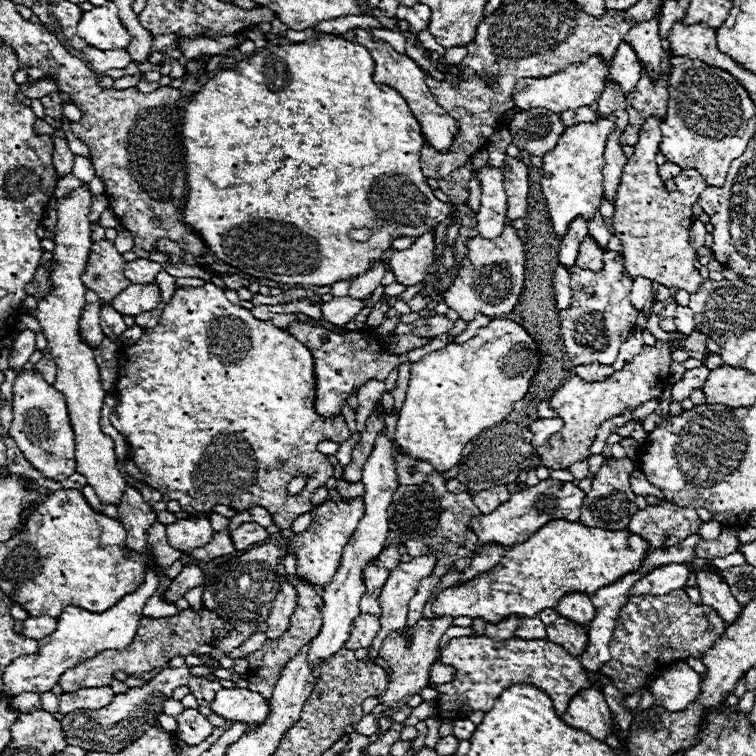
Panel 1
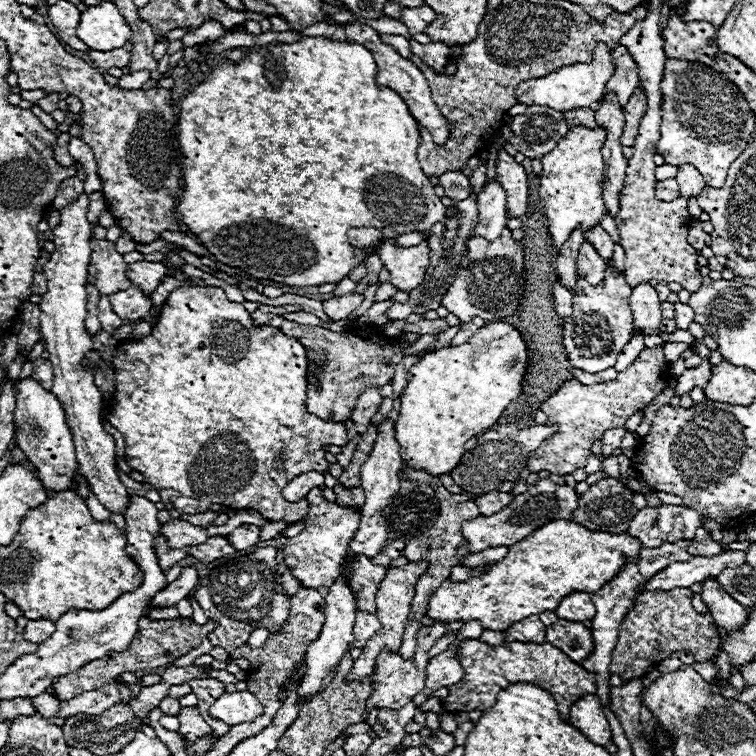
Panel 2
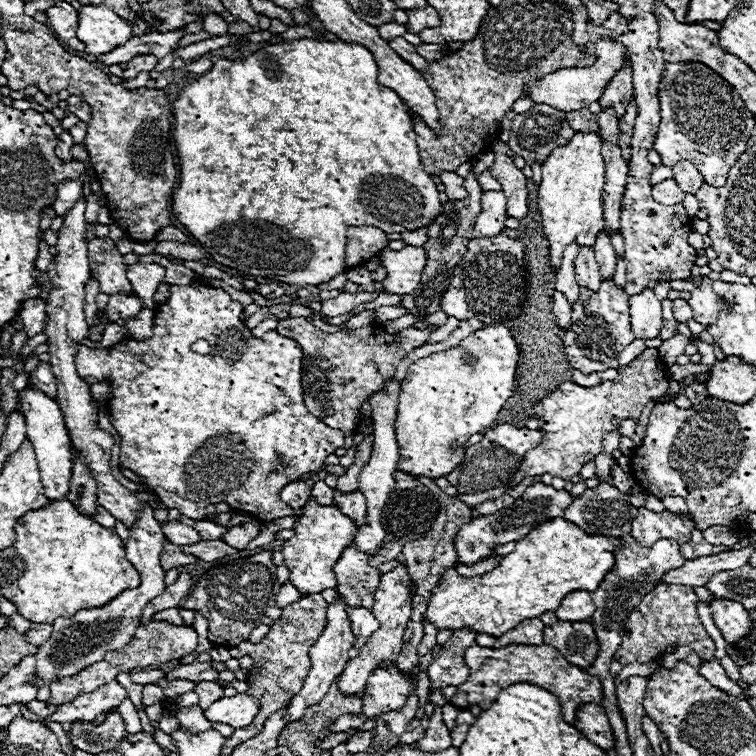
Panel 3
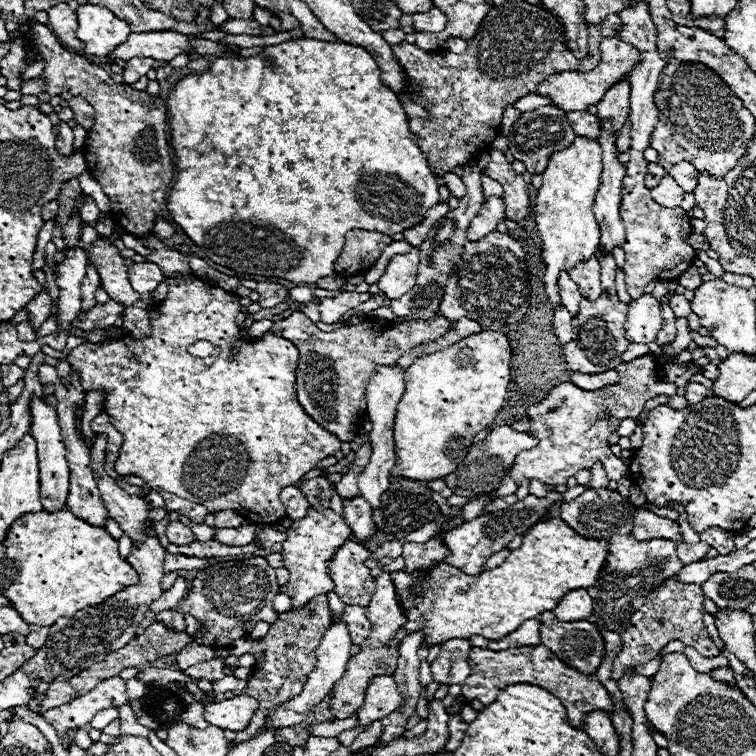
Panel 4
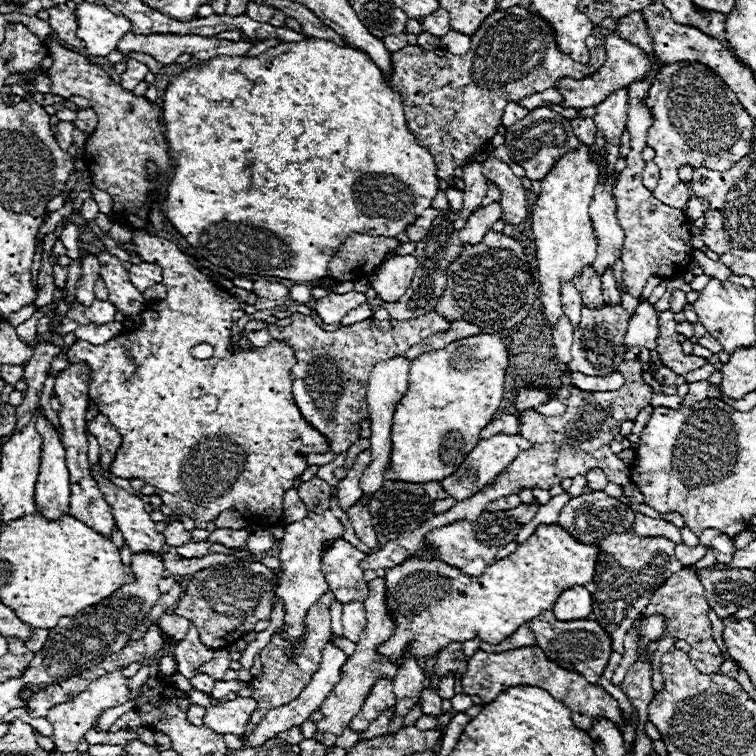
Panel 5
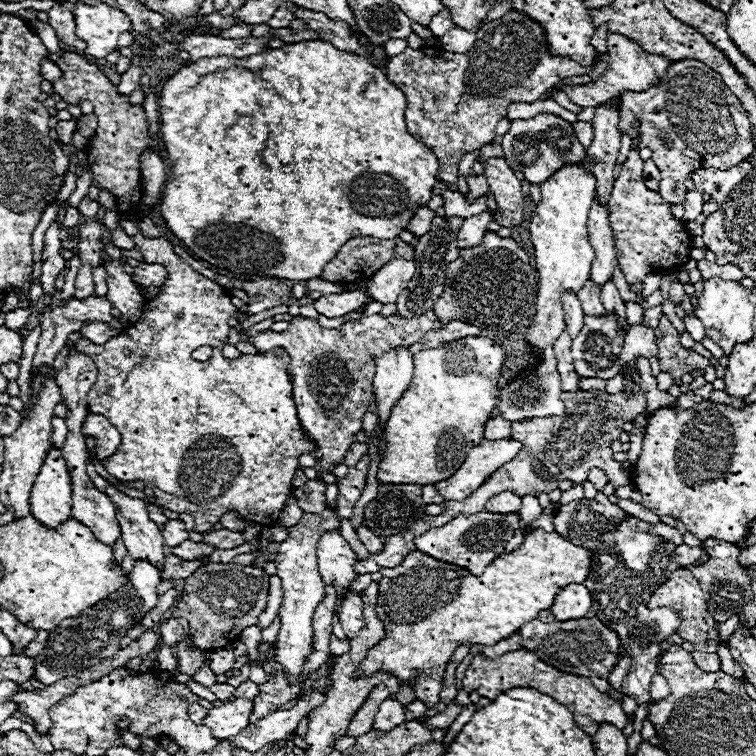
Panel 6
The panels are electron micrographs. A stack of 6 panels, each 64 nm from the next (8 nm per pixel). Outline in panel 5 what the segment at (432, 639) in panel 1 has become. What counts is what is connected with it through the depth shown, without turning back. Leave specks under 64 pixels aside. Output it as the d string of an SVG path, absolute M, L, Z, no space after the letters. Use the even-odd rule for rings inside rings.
M386 678L376 680L376 684L372 686L368 698L364 700L360 712L350 722L350 730L364 732L372 720L376 720L382 712L394 708L394 704L396 704L396 694L392 690L392 682Z

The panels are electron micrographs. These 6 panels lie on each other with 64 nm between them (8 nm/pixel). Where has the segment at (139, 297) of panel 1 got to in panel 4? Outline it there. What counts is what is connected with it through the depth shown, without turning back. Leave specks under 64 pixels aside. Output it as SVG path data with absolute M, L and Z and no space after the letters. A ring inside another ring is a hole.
M108 300L106 304L96 304L90 312L82 312L80 320L76 320L76 326L86 332L96 332L106 326L114 326L116 320L124 316L124 312L126 312L124 304L116 300Z

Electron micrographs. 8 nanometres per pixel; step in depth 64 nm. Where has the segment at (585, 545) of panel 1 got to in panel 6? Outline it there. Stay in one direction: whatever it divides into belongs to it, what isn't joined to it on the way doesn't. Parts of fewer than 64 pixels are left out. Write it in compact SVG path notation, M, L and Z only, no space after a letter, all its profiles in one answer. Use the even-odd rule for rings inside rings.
M542 528L532 530L520 548L508 554L496 556L482 576L472 576L468 570L434 560L428 554L412 552L396 568L383 568L380 580L380 596L376 602L376 612L386 624L386 638L380 640L370 652L364 664L360 664L360 674L372 674L376 670L390 670L398 680L412 680L412 672L418 670L418 686L414 688L418 700L432 708L440 702L440 686L446 664L454 650L462 644L496 644L512 636L522 624L534 620L540 610L548 610L556 598L556 592L568 584L582 584L590 574L590 550L564 540L558 532L544 532Z

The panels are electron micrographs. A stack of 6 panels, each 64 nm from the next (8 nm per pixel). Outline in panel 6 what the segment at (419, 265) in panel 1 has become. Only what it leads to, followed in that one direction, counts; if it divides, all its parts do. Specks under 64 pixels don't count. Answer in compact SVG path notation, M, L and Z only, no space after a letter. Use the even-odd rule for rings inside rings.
M394 258L386 262L372 278L366 280L368 294L382 304L394 304L416 272L414 260Z

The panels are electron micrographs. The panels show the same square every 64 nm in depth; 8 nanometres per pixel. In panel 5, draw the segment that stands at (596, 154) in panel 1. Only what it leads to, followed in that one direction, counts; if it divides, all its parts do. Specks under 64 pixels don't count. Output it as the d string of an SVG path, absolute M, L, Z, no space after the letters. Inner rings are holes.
M580 144L576 150L560 156L550 172L542 178L542 192L534 202L532 208L532 232L536 238L536 258L538 258L538 270L540 270L540 300L544 308L546 320L554 326L556 320L562 314L562 304L560 304L560 282L562 280L572 280L576 272L582 272L588 264L594 262L596 258L596 236L592 230L592 220L590 220L590 202L594 196L594 188L598 184L598 162L590 156L590 146Z

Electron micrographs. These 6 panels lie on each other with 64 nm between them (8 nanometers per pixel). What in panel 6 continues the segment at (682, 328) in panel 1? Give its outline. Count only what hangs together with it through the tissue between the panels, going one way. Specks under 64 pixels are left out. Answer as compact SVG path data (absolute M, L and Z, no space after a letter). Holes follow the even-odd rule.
M672 280L670 290L668 290L668 298L670 298L670 302L672 302L672 304L682 304L682 298L684 298L684 296L686 296L686 292L684 292L682 284L676 282L676 280Z

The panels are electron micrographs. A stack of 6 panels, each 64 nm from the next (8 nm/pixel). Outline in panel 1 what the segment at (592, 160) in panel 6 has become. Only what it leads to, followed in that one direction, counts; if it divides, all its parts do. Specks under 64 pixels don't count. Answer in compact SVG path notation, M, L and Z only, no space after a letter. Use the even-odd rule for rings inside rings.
M622 42L616 50L616 56L610 62L610 78L622 86L624 94L628 94L632 92L640 76L642 76L642 64L634 48L628 42Z

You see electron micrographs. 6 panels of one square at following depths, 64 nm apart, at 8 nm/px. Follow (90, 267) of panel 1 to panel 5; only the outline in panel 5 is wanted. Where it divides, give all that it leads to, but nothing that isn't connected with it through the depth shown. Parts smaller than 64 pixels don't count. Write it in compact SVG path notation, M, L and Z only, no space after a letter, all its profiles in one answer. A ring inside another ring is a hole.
M100 250L96 254L98 262L100 262L100 276L108 288L108 302L116 304L116 308L128 316L128 314L136 314L142 312L146 306L146 300L142 296L142 292L138 292L130 278L128 278L128 270L122 266L122 262L112 256L108 250Z

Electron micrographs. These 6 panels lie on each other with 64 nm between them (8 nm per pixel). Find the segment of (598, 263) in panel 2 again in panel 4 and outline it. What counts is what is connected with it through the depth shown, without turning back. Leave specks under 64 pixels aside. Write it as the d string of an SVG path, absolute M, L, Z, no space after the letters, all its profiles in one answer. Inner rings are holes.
M596 258L580 260L576 264L576 268L572 268L570 276L578 284L580 292L584 296L588 296L590 300L596 300L602 294L602 286L600 286L600 264L598 264Z

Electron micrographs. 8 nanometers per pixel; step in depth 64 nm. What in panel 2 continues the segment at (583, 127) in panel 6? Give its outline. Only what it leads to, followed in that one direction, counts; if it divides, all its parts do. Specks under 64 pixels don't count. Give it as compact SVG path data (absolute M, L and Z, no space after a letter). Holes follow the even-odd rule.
M576 108L572 112L564 112L564 118L566 118L568 126L580 126L580 124L588 126L588 128L598 126L594 120L594 110L590 110L590 108Z

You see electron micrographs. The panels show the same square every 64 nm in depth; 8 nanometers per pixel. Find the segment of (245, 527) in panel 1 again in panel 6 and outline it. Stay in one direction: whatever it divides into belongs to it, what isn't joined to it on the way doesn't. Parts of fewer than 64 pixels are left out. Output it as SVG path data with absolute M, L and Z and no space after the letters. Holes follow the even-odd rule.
M212 530L212 532L206 532L204 534L204 542L206 544L212 544L220 550L228 550L228 548L236 548L240 544L244 544L244 536L242 532L232 532L232 530Z

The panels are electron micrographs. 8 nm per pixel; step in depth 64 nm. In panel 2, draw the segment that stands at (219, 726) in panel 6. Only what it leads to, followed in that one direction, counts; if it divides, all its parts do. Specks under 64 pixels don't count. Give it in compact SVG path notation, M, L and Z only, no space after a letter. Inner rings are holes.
M244 690L244 692L224 692L220 698L210 706L210 716L224 720L226 724L242 724L242 722L252 722L258 716L264 714L264 706L260 700Z

